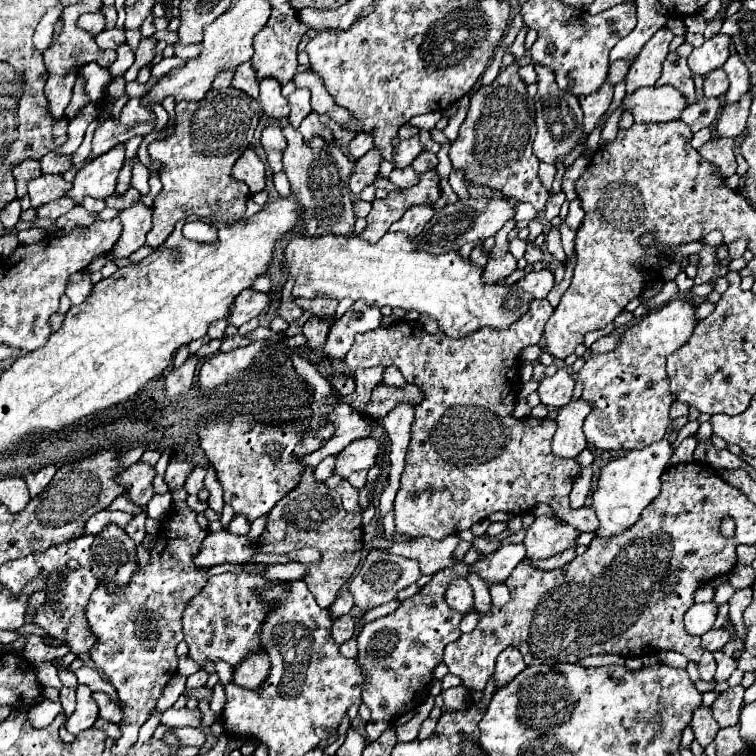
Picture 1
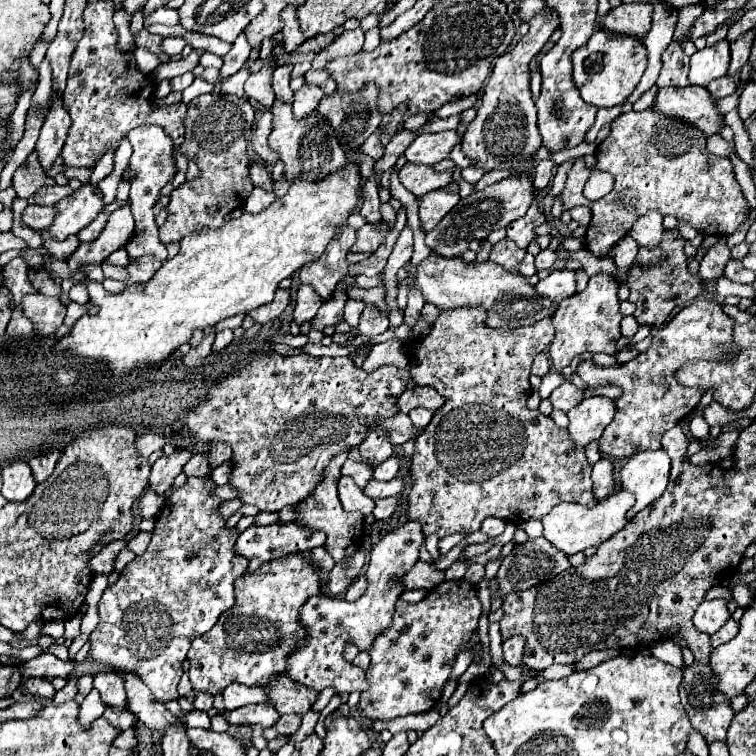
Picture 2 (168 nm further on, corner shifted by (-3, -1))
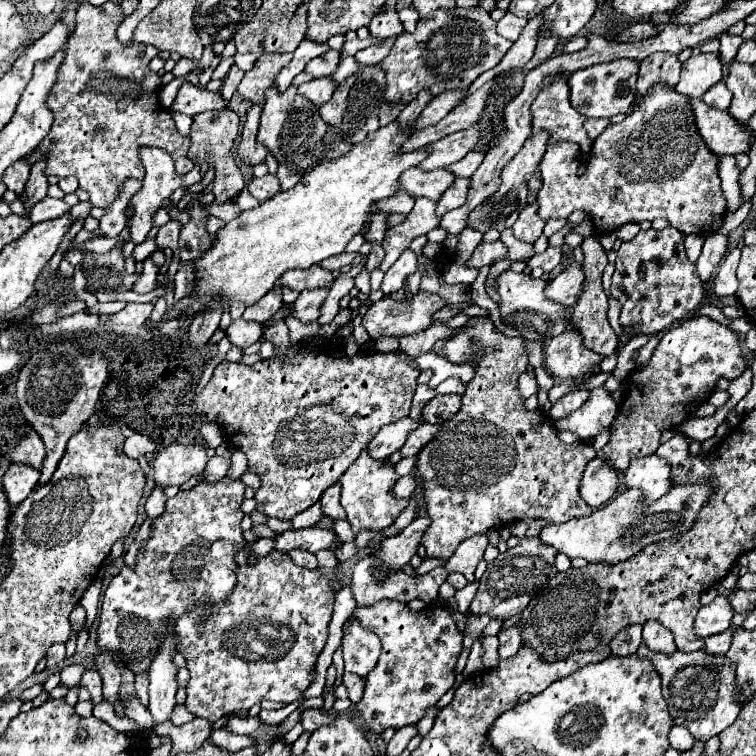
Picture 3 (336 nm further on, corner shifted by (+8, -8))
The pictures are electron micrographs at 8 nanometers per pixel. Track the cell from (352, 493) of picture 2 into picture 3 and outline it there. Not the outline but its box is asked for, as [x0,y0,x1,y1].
[320,484,346,518]

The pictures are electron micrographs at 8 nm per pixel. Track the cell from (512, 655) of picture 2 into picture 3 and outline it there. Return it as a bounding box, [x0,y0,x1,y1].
[498,622,524,658]

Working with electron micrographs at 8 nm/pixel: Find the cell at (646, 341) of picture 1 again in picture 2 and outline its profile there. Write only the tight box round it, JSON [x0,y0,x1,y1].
[577,299,737,457]

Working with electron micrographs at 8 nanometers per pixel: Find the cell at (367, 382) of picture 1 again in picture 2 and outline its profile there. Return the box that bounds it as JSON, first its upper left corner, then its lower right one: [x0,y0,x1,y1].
[293,451,365,563]

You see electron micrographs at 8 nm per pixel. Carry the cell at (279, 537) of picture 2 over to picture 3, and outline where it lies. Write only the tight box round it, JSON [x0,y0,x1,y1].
[274,526,336,554]

